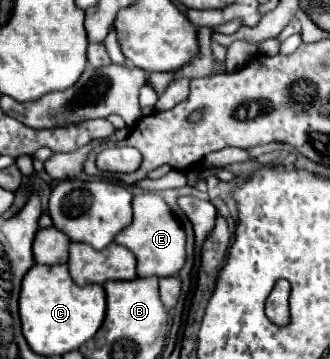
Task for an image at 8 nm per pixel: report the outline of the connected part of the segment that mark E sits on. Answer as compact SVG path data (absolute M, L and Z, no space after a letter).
M138 194L138 196L134 196L132 208L134 208L132 224L126 226L120 234L116 234L114 242L132 250L132 254L136 256L138 278L176 276L178 270L186 262L186 252L184 252L186 236L184 236L184 230L180 228L180 224L176 222L174 214L170 212L166 202L158 194Z

